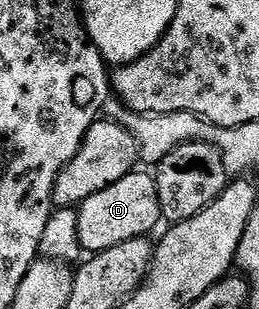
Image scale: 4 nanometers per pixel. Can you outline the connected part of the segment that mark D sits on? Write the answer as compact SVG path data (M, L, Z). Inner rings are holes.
M133 172L122 176L118 184L110 184L110 188L94 192L94 196L90 196L79 206L78 240L89 255L98 254L106 248L114 248L114 244L126 244L126 240L148 238L151 230L156 225L161 225L156 179L151 173L140 173Z

